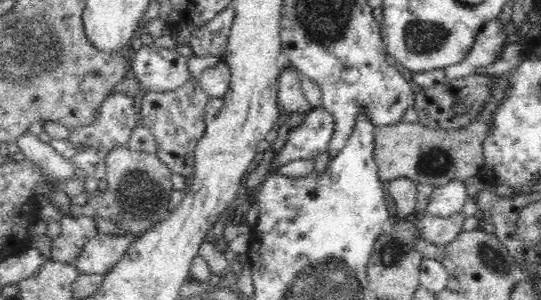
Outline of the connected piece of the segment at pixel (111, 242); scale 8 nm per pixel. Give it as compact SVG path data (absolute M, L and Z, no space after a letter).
M98 233L98 236L84 246L81 256L74 264L80 273L98 272L106 275L124 256L131 244L132 240L128 237Z

